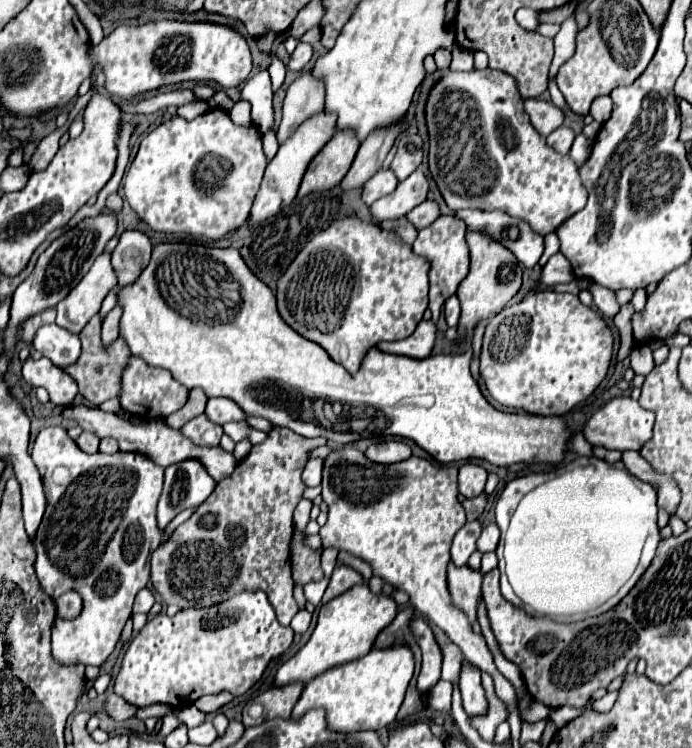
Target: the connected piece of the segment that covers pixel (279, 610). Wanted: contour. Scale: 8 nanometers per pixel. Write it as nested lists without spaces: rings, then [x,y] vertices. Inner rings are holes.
[[[273,427],[269,439],[253,445],[251,453],[237,465],[235,473],[221,483],[215,491],[197,507],[197,511],[179,525],[173,535],[163,541],[151,559],[151,581],[161,593],[167,605],[177,605],[181,609],[201,609],[219,605],[243,591],[265,591],[271,605],[275,607],[277,621],[289,625],[293,615],[299,611],[293,599],[293,579],[291,579],[291,537],[293,537],[293,511],[307,489],[301,473],[307,463],[307,453],[313,447],[325,445],[325,437],[307,439],[285,427]]]

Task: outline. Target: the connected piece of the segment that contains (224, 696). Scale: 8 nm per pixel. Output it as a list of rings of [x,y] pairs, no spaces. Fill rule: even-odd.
[[[223,691],[223,693],[219,693],[219,695],[203,695],[201,699],[195,701],[195,707],[211,715],[211,713],[219,711],[219,709],[221,709],[225,703],[229,703],[231,699],[233,699],[233,695],[231,695],[229,691]]]

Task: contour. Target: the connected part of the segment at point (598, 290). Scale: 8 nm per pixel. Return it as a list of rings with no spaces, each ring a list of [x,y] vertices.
[[[593,285],[589,291],[593,293],[595,307],[603,313],[603,317],[611,319],[611,317],[617,313],[617,309],[619,309],[613,291],[611,291],[611,289],[605,289],[605,287],[595,287],[595,285]]]

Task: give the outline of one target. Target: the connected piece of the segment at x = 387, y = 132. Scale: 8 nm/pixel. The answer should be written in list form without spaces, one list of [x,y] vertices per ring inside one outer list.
[[[397,123],[393,127],[375,131],[367,137],[367,141],[357,151],[349,173],[341,181],[343,191],[363,187],[381,169],[381,163],[383,163],[387,151],[393,147],[393,141],[401,129],[403,129],[403,123]]]

